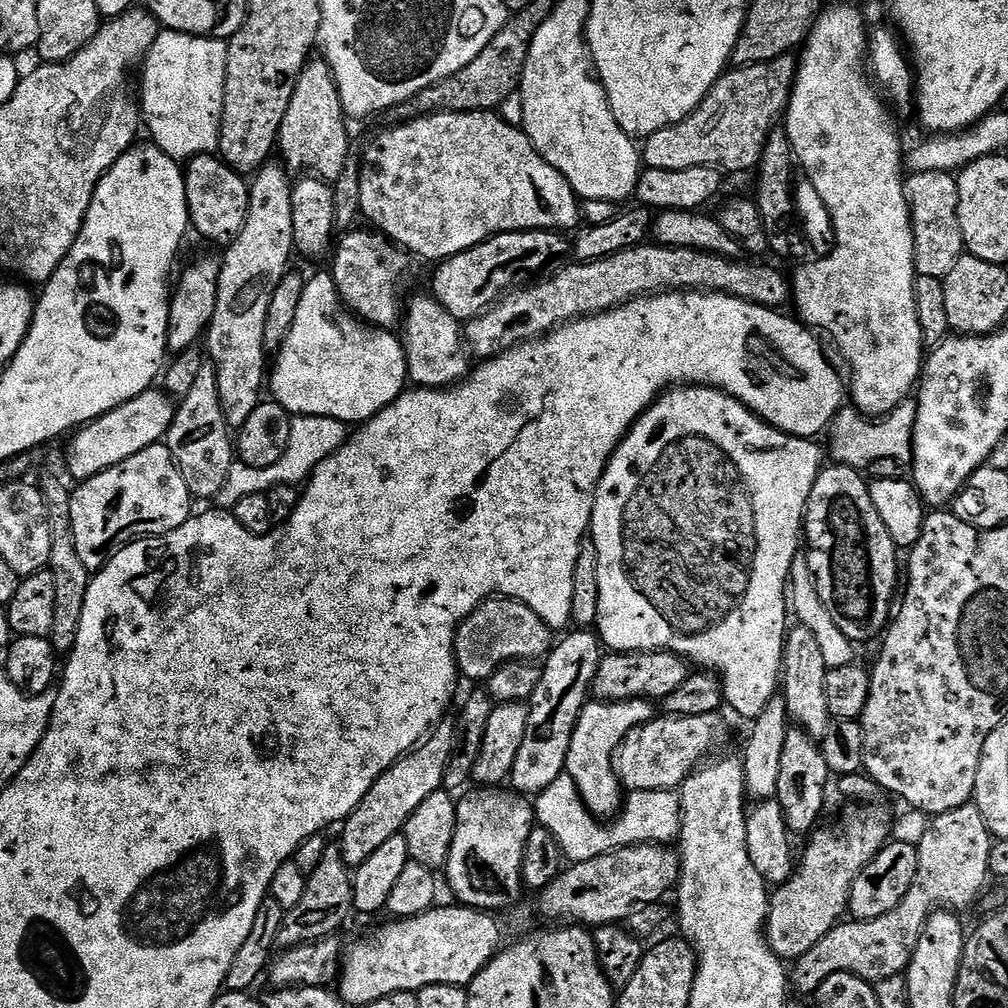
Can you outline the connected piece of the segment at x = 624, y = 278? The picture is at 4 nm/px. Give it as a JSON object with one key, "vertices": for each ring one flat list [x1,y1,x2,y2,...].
{"vertices":[[645,242,594,262,565,264,548,279,529,284,497,300,481,316,467,321,462,335,467,351,477,361,483,362,501,356,527,340,539,340,563,324,571,324,585,316,596,316,599,312,609,312,629,300,658,292,721,292,763,308,783,309,783,304,790,300,789,277,784,277,768,264,760,263,764,262,728,259,698,249,668,248,655,242]]}

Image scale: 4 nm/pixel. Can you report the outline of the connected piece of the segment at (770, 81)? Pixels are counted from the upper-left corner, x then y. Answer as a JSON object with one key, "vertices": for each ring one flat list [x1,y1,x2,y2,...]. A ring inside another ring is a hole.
{"vertices":[[789,54,770,62,725,71,706,98,682,122,666,126,643,141,643,167,690,170,694,166,710,166,728,174,751,173,760,163,768,136,788,111,797,63,797,57]]}

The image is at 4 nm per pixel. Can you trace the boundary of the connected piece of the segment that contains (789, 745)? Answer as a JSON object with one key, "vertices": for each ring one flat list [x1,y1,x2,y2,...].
{"vertices":[[799,726,789,727,786,743,782,746,782,770,778,774,778,790,774,797,782,806,782,814,786,814,789,832,808,834,821,823,820,815,824,812,832,779,832,771,826,766,826,758,822,758,817,737]]}

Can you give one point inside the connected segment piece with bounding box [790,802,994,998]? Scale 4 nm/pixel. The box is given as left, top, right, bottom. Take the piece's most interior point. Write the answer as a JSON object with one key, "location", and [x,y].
{"location":[953,858]}

